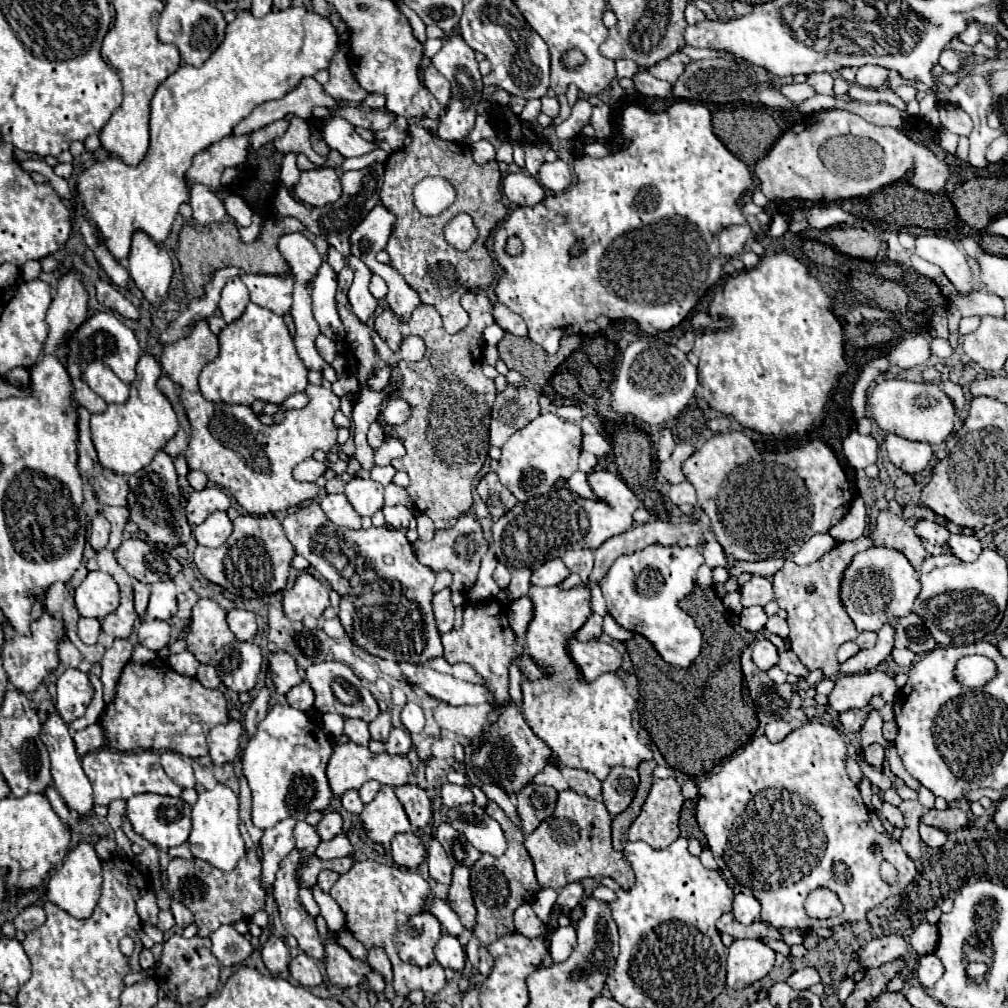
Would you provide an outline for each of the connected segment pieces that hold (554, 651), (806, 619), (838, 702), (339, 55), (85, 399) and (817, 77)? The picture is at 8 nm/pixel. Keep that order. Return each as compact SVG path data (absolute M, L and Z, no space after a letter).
M532 586L528 596L534 600L534 618L526 632L526 644L528 654L538 662L538 666L546 672L546 678L538 682L522 682L522 714L528 722L528 726L534 730L534 734L546 742L546 746L556 754L560 762L564 762L570 768L588 770L598 780L604 780L612 766L628 766L638 768L640 762L652 758L652 750L640 740L638 732L632 728L632 710L636 708L634 698L626 692L624 682L616 674L602 674L590 684L582 684L580 676L576 672L574 662L570 660L566 652L566 640L586 622L590 616L590 590L586 586L578 586L572 590L562 590L558 586L552 588L540 588Z
M866 536L854 540L854 542L842 542L836 544L830 552L826 552L820 560L808 564L808 566L798 566L792 560L786 560L786 564L774 574L774 600L782 610L786 610L788 626L790 626L790 648L798 654L800 662L808 670L820 668L826 678L834 678L840 670L840 662L836 660L838 648L848 642L856 640L858 632L846 614L842 602L840 602L840 580L842 572L850 564L852 556L870 548L874 542Z
M874 670L874 672L838 678L834 690L828 696L830 700L828 704L836 712L846 712L856 708L860 710L868 706L872 696L882 696L888 704L892 704L896 700L896 694L898 694L898 688L894 680L886 672Z
M339 35L340 45L338 52L334 54L330 66L328 66L328 74L330 74L330 80L328 84L324 86L324 90L332 96L332 98L338 98L338 100L346 100L346 102L362 102L368 92L354 80L354 76L350 74L350 68L348 68L348 43L349 35Z
M82 378L72 380L72 384L74 384L74 398L80 406L88 408L92 414L100 414L106 410L106 402L96 392L92 392L90 386Z
M828 72L810 74L810 76L808 76L808 84L814 86L814 90L816 90L818 94L834 94L834 92L832 92L834 78L832 78L832 74L828 74Z

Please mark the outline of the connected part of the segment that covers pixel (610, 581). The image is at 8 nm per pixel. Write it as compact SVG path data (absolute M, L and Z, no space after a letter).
M652 544L642 552L616 558L600 582L608 614L622 628L646 636L662 660L674 668L688 668L700 654L702 634L694 620L678 604L696 588L696 572L702 564L702 552L696 548L666 548Z

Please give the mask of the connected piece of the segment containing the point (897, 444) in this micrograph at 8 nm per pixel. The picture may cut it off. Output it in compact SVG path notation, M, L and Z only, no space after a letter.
M886 434L884 446L892 464L906 474L922 472L932 460L932 446L926 442L910 442L902 436Z

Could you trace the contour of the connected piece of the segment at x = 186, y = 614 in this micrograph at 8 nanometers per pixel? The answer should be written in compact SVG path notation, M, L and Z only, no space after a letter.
M188 590L184 594L178 594L178 614L176 616L182 618L182 620L190 620L192 608L194 608L196 602L198 602L198 596L192 590Z

